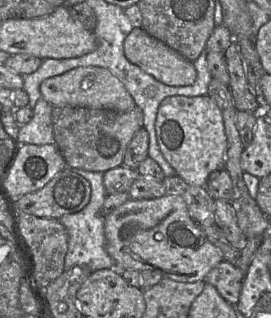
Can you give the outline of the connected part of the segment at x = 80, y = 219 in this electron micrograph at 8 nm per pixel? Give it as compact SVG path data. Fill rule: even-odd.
M77 168L71 169L90 183L91 196L89 203L81 211L65 215L59 219L68 233L68 249L64 261L64 270L74 266L86 266L91 272L101 269L116 269L114 260L106 251L104 233L105 216L102 215L102 206L108 194L103 184L103 173L90 172Z

